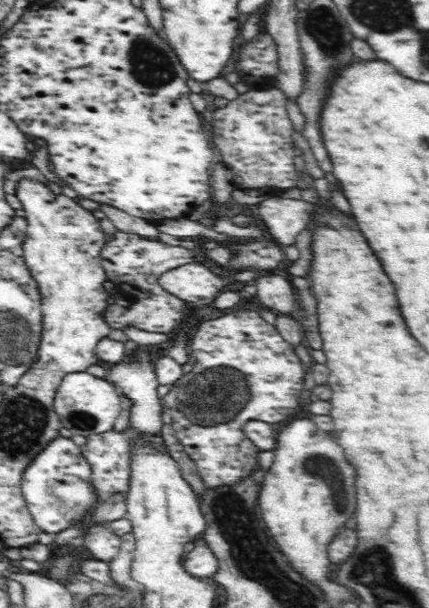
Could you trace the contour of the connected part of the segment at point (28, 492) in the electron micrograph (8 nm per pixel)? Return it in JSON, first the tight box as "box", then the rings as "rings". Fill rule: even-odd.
{"box":[21,435,99,533],"rings":[[[59,435],[52,439],[22,475],[21,492],[35,526],[45,533],[59,533],[81,521],[87,512],[93,512],[99,499],[90,480],[91,474],[89,462],[71,438]]]}

